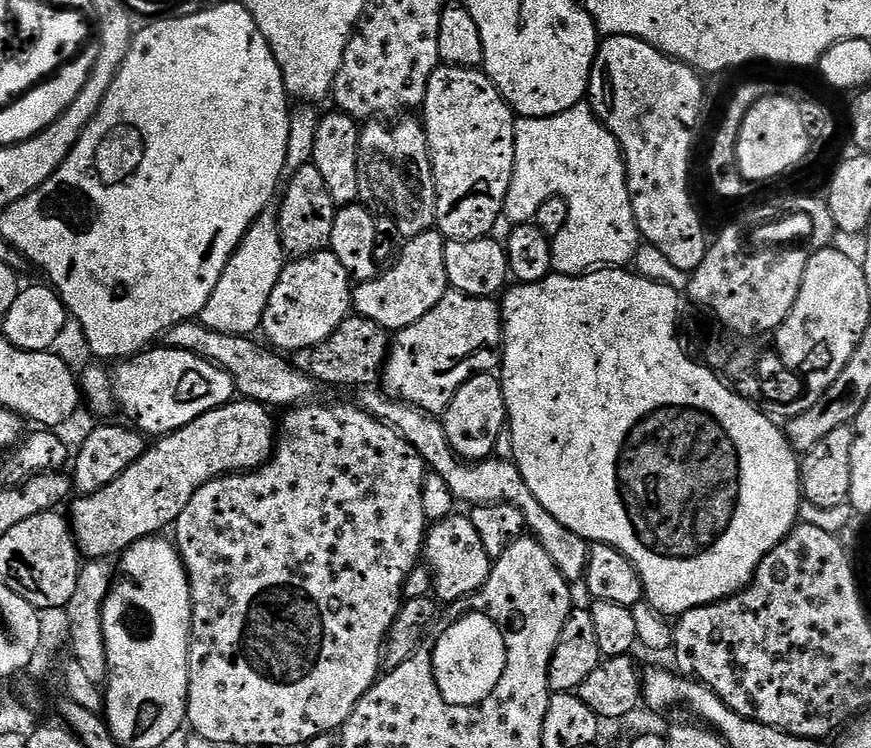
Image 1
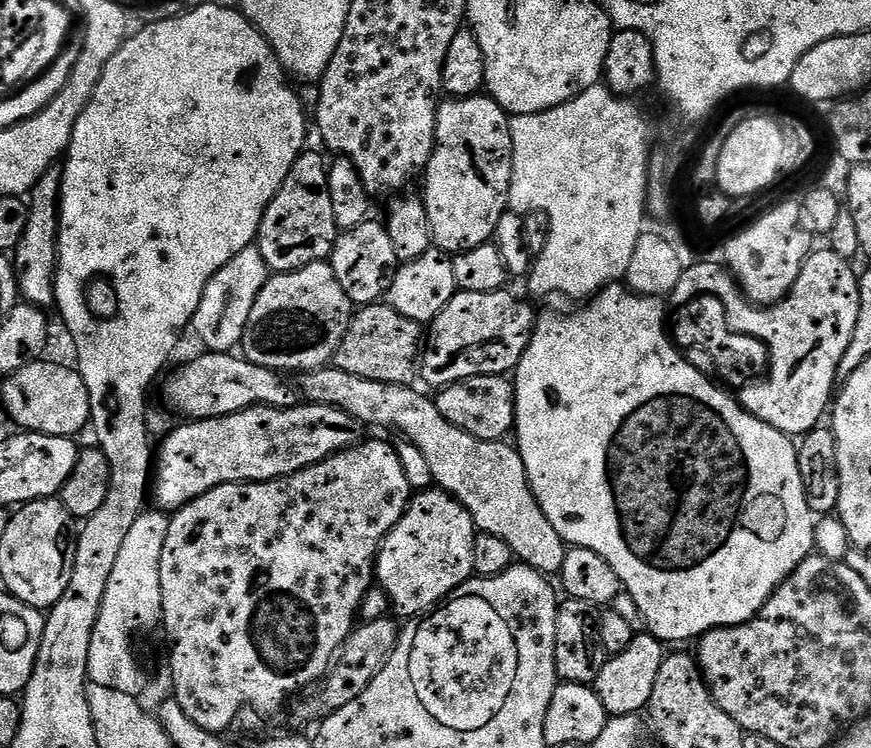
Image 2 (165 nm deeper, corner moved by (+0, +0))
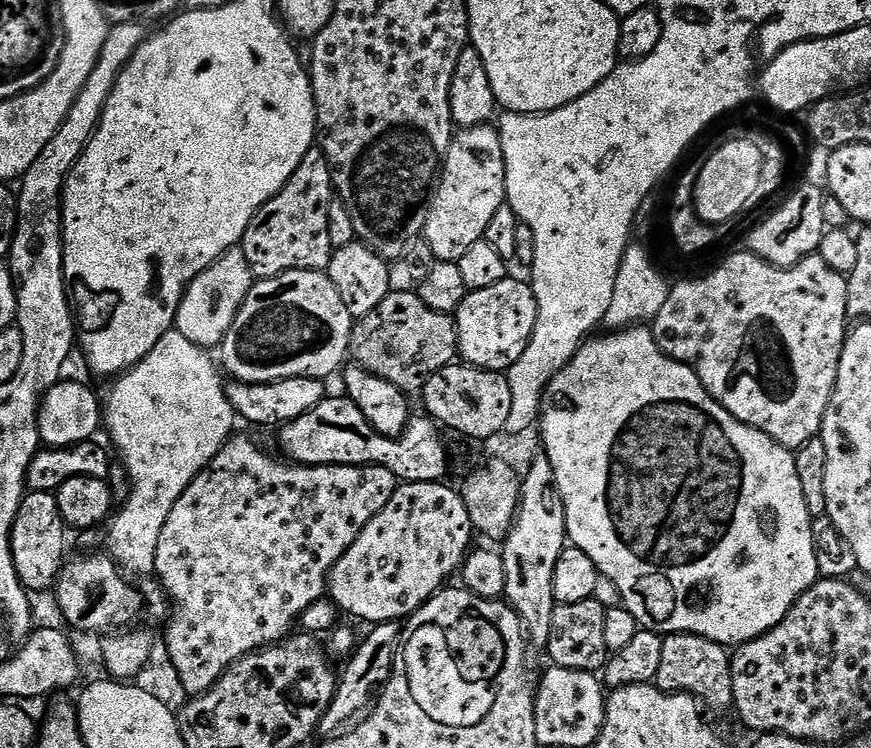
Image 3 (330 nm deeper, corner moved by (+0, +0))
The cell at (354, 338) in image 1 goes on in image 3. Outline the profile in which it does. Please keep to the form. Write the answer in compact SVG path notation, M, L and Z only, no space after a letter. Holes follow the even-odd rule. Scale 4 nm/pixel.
M393 290L388 293L386 298L382 298L382 302L378 302L378 306L374 306L374 310L370 310L370 314L359 317L353 323L352 337L350 338L350 346L348 347L349 357L360 368L370 370L370 374L378 374L378 378L386 378L386 382L394 382L394 386L401 388L405 394L413 394L412 392L419 393L423 389L424 384L434 374L438 374L438 370L442 370L448 364L453 363L457 359L458 353L456 351L456 321L449 313L439 312L438 310L430 310L430 306L426 306L422 302L422 298L415 291L412 292L399 292L399 290Z

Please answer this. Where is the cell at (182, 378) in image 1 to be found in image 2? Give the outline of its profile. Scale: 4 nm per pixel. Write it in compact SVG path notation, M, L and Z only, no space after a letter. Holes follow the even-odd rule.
M205 351L204 356L184 364L164 384L164 400L176 412L181 412L184 418L192 420L209 420L215 416L234 414L238 410L255 408L258 404L266 404L269 408L294 408L298 403L298 392L295 387L288 388L288 384L281 373L263 368L245 360L243 355L227 352Z

